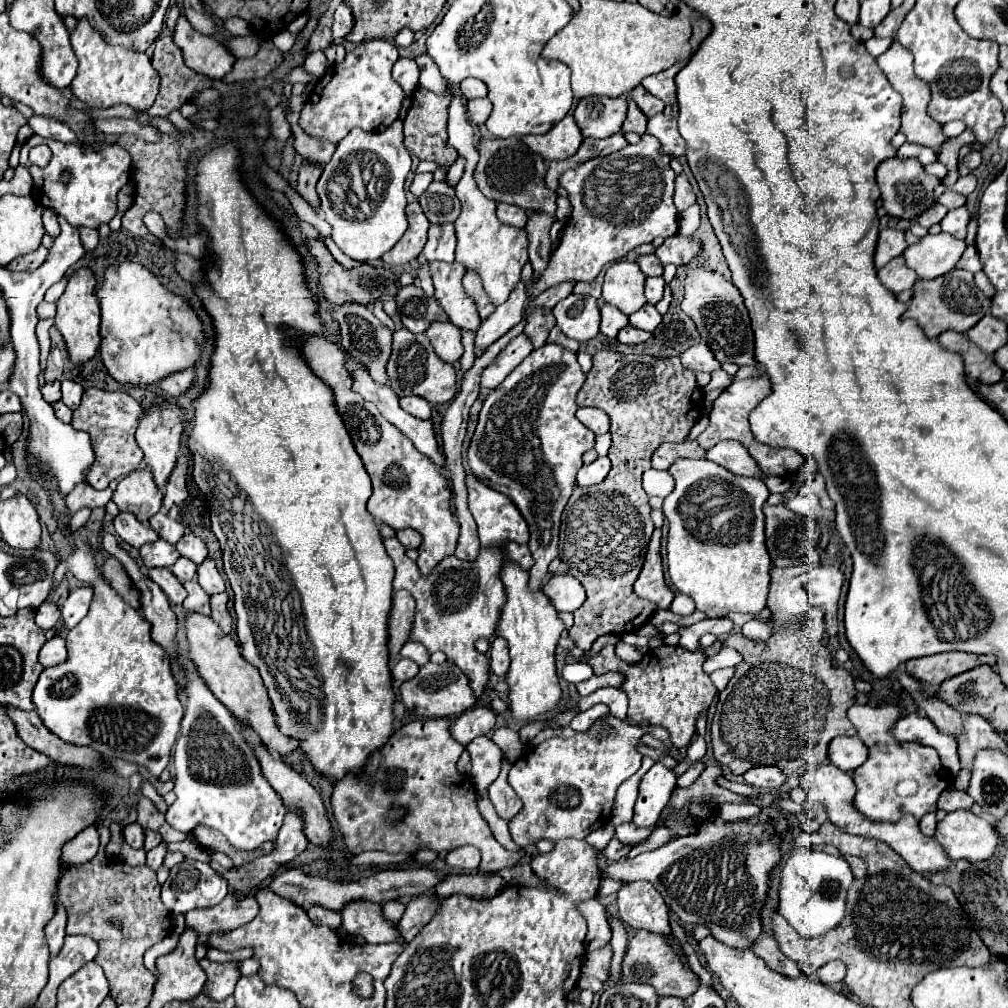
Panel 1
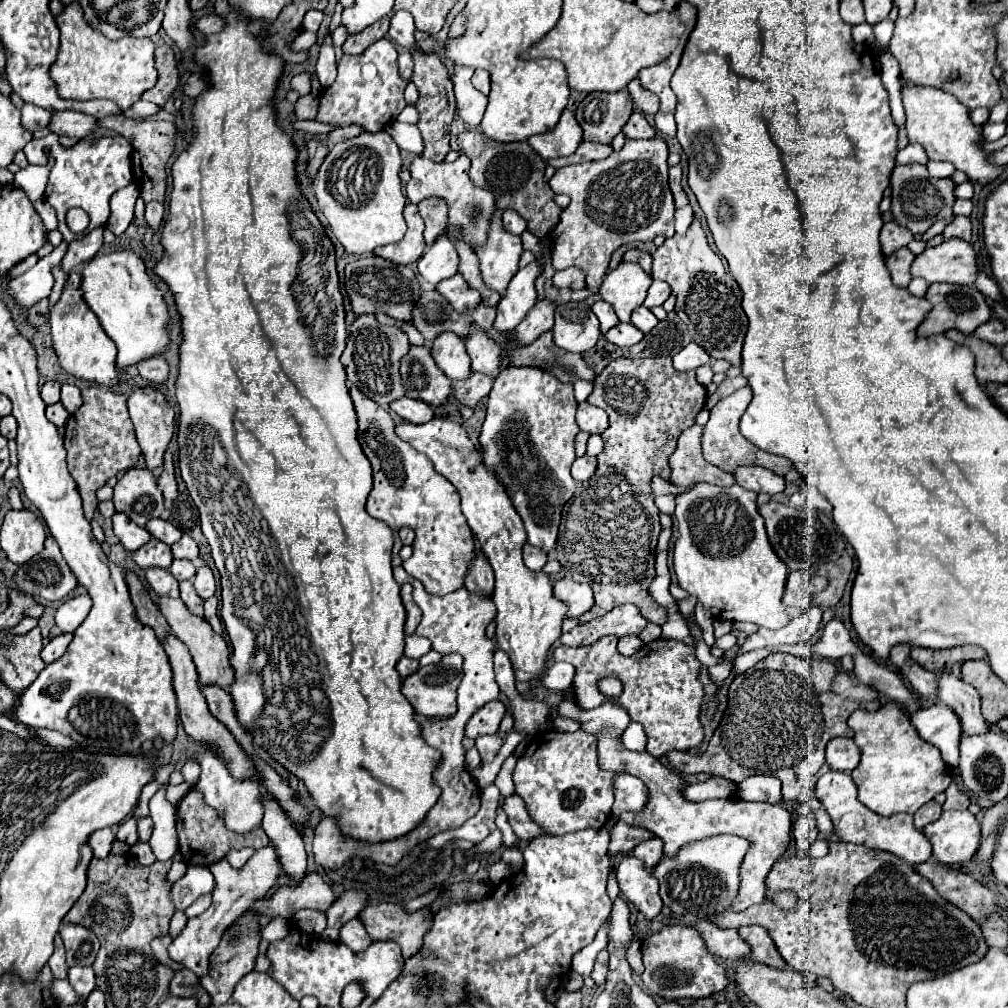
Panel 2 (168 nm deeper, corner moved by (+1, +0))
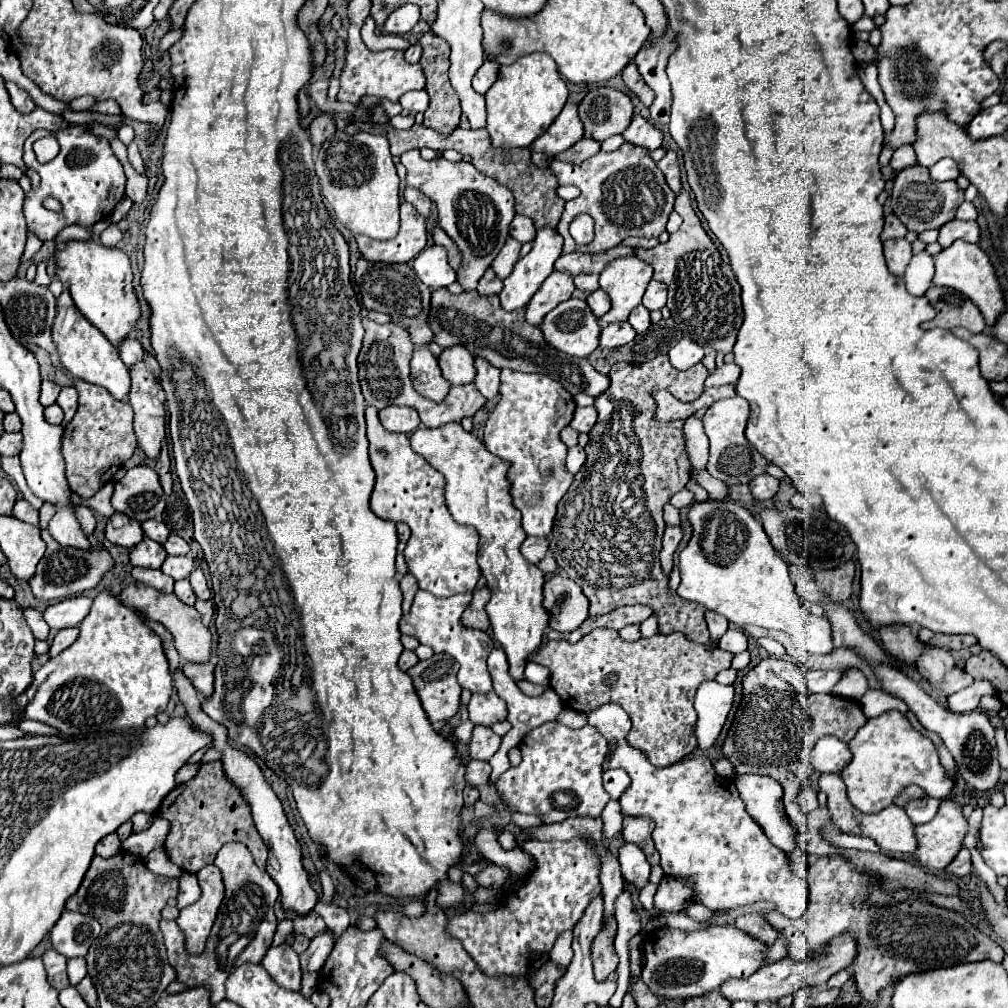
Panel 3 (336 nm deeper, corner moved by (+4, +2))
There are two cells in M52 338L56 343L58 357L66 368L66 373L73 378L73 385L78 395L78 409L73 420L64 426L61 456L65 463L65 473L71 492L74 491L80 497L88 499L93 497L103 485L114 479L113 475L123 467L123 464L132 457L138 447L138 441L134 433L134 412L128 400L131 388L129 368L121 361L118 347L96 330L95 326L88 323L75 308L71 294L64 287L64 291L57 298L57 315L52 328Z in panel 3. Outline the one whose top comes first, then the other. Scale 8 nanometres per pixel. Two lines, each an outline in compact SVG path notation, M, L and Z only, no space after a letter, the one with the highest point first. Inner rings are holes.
M66 287L57 298L57 315L52 328L52 338L56 343L60 362L71 378L107 389L115 399L128 400L132 382L129 368L119 357L118 347L112 345L101 331L96 330L95 326L88 323L83 314L76 310Z
M73 378L78 395L78 409L73 420L64 426L61 456L71 492L88 499L103 485L114 479L113 475L132 457L138 447L134 433L134 412L128 401L111 396L102 387Z

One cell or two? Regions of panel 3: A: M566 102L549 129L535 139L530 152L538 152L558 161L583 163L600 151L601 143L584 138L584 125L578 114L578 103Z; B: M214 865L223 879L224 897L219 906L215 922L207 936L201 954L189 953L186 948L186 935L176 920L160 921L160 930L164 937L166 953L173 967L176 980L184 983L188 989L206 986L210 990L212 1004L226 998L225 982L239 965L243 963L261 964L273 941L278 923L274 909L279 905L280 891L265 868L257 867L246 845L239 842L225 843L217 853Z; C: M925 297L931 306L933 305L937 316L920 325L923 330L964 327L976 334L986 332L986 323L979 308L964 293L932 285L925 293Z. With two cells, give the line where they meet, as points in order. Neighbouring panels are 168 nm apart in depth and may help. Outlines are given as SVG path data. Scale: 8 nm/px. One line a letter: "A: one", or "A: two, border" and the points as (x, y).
A: two, border (583, 138), (581, 137), (555, 157)
B: one
C: one

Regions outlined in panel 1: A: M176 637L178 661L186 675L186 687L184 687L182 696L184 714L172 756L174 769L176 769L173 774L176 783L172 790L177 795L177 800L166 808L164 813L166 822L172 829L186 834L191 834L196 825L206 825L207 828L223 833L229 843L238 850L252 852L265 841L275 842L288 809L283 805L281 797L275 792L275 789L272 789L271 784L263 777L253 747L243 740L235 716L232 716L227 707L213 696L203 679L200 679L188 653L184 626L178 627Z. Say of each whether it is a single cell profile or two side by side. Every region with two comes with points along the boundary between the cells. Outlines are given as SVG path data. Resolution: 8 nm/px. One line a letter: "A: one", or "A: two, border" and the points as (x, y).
A: one

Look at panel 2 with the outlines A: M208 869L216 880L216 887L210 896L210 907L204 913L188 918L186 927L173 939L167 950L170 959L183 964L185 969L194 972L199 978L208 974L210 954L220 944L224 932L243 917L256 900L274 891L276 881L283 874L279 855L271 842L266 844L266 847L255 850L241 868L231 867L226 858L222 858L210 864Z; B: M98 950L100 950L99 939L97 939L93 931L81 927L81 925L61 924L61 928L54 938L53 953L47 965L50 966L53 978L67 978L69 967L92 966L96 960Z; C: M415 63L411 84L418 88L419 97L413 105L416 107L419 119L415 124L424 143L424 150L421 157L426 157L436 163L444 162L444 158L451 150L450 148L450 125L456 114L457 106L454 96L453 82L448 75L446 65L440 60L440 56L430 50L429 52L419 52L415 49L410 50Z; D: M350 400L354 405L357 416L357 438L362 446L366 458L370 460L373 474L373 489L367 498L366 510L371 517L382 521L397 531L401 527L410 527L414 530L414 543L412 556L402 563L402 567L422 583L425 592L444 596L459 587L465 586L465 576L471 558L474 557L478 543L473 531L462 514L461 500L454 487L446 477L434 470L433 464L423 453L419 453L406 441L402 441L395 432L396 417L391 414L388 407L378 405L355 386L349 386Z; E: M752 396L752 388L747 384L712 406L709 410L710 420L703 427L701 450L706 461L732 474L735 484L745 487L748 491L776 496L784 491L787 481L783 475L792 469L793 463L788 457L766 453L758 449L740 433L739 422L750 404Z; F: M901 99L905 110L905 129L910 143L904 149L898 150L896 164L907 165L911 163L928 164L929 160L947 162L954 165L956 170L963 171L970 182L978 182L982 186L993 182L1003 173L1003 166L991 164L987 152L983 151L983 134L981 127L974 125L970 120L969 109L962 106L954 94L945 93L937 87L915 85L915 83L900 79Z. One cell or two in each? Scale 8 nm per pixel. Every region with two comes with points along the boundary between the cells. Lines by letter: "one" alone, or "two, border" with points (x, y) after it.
A: one
B: two, border (59, 931), (64, 946), (65, 964), (68, 967)
C: one
D: one
E: two, border (731, 473), (739, 464), (758, 464), (782, 476)
F: two, border (910, 142), (918, 143), (925, 150), (928, 160)

